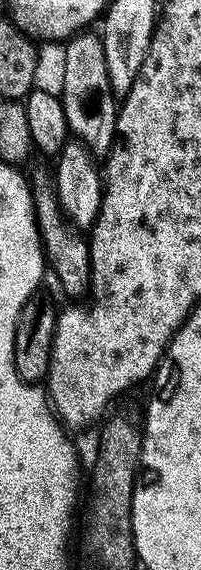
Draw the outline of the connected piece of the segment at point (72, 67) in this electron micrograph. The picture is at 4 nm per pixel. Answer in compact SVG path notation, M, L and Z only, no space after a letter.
M81 31L68 38L63 49L64 66L60 69L58 96L66 111L68 132L97 158L107 158L116 142L118 98L112 94L110 75L106 75L106 51L102 51L102 39L99 32Z

